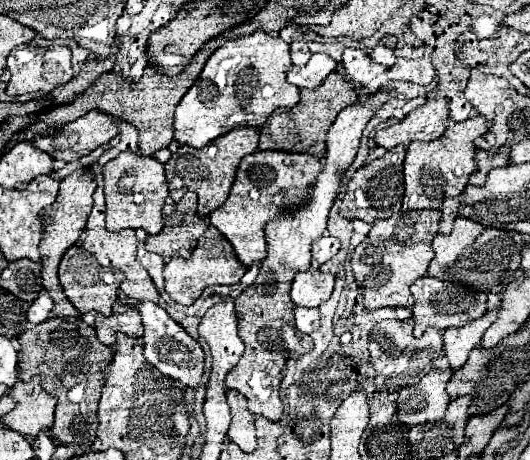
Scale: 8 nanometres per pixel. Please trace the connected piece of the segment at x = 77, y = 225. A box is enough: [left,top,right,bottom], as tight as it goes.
[39,170,95,316]

